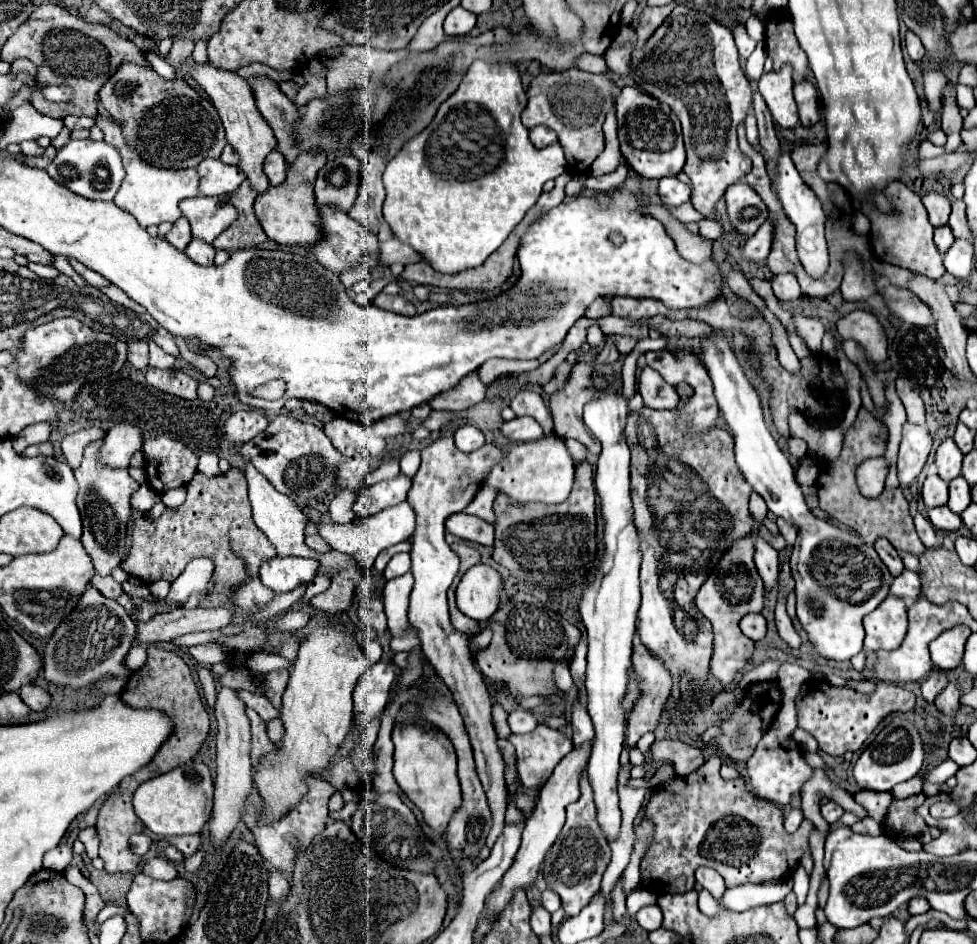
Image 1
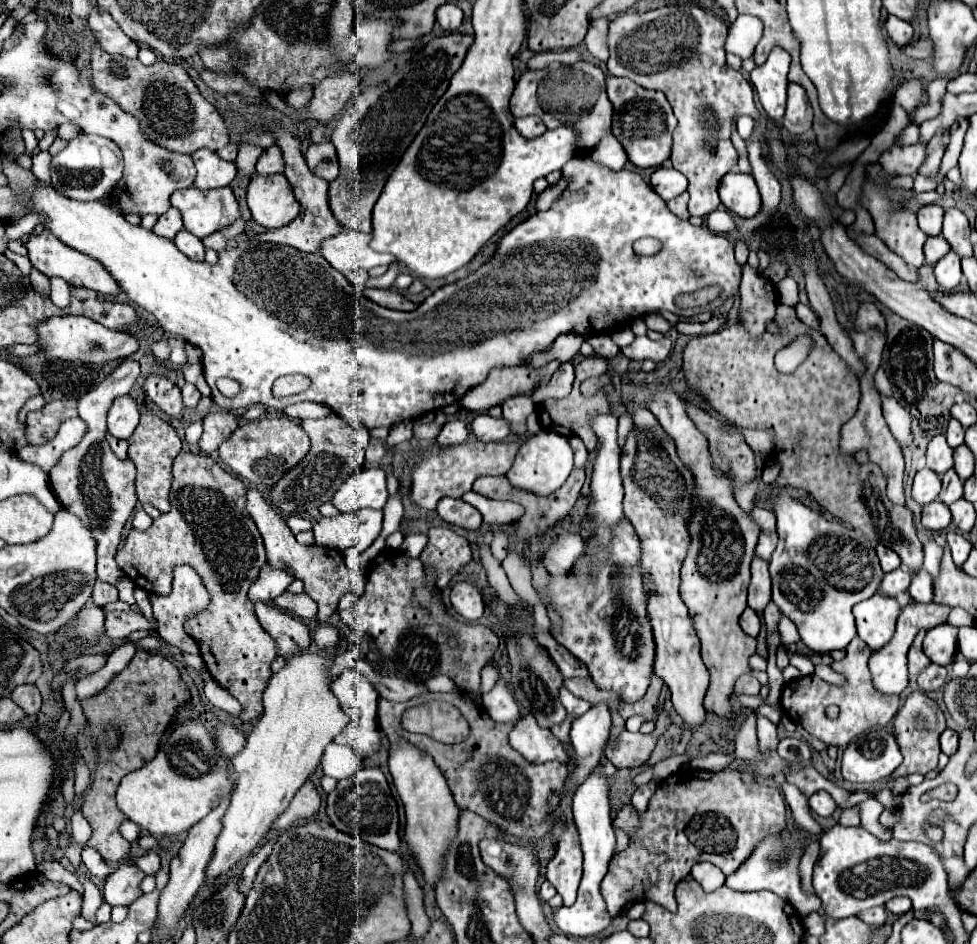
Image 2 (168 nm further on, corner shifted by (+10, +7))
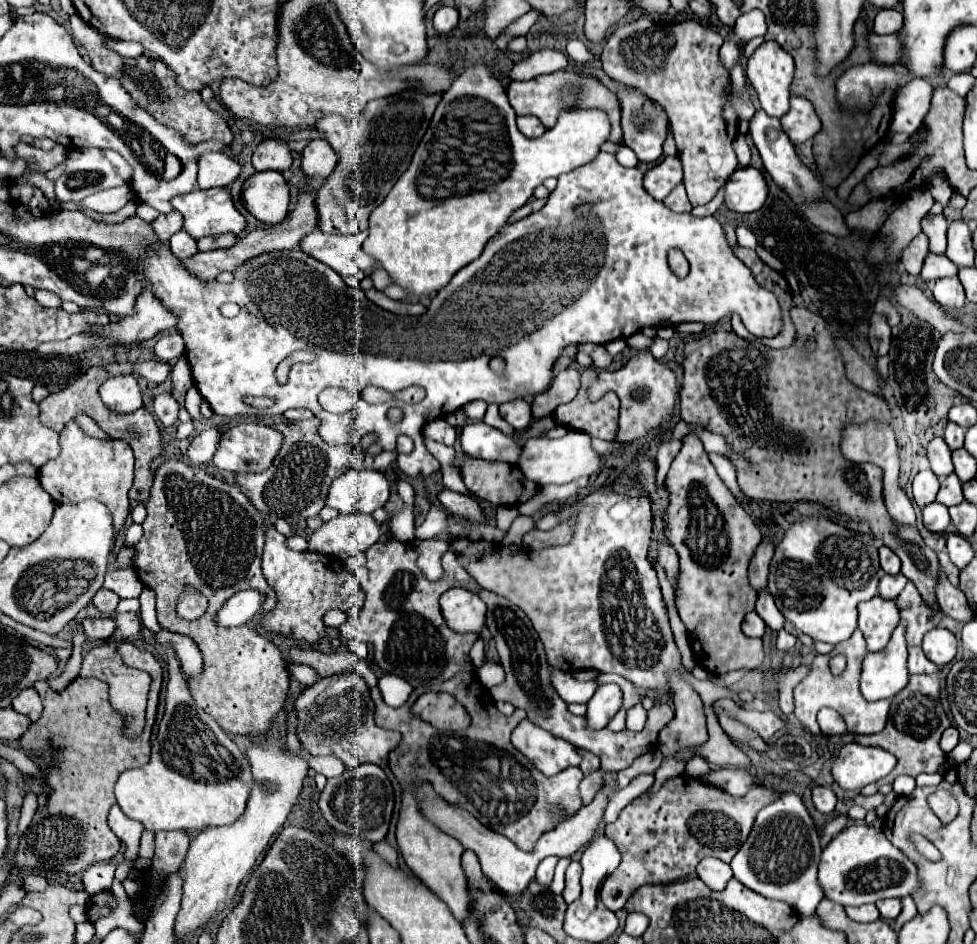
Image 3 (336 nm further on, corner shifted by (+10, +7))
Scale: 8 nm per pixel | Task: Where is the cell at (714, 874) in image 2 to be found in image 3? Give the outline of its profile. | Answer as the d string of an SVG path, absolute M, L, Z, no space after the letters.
M705 857L697 865L697 877L713 891L721 891L725 883L733 877L733 871L727 863L715 859L715 857Z

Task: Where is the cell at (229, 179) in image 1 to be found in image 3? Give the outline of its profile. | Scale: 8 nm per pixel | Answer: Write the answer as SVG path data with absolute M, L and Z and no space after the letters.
M209 151L199 157L197 185L199 189L227 187L239 177L239 173L241 173L241 167L233 157L221 151Z

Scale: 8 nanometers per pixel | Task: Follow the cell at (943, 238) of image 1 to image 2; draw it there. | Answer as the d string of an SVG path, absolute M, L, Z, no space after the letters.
M939 235L939 237L929 237L925 243L925 263L935 265L937 259L945 257L949 253L949 243Z

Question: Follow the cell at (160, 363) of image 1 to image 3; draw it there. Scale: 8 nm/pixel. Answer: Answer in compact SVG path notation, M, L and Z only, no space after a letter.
M169 333L169 335L163 335L159 337L159 341L155 343L155 355L157 359L165 361L165 363L171 363L177 355L181 355L185 351L185 345L183 345L183 339L179 333Z

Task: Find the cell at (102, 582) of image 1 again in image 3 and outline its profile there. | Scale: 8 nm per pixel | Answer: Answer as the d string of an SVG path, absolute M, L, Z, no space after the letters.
M99 589L99 591L95 593L95 597L93 597L93 603L95 603L95 607L97 607L101 613L113 615L115 609L117 609L117 603L119 603L119 595L113 593L113 591L109 591L109 589Z

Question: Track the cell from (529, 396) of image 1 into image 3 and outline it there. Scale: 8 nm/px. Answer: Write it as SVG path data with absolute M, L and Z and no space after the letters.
M525 399L507 401L501 405L501 417L515 429L523 431L531 423L531 405Z

